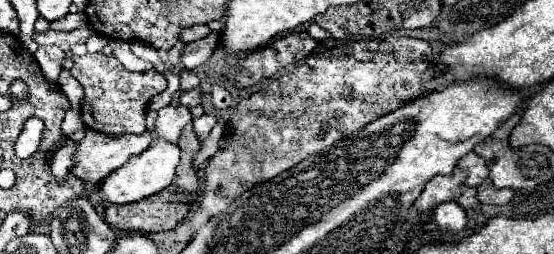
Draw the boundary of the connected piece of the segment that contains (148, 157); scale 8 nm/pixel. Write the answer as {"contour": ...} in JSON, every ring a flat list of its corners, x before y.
{"contour":[[154,142,154,146,150,146,150,150,144,150,142,154,132,156,122,168,114,170,112,174,108,174,102,180,98,190,106,196,106,200,110,204,138,202,138,200,142,200,146,196,152,196,152,194,164,190,174,180,174,172,176,172,178,162,180,162,180,148,176,144]]}

